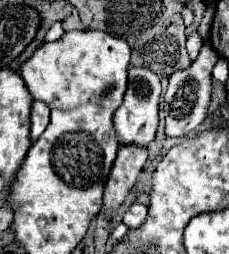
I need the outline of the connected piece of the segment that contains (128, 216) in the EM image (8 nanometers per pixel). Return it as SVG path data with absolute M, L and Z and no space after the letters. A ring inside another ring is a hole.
M133 203L125 215L123 215L123 223L129 227L129 229L137 229L147 217L147 207L141 205L141 203Z

